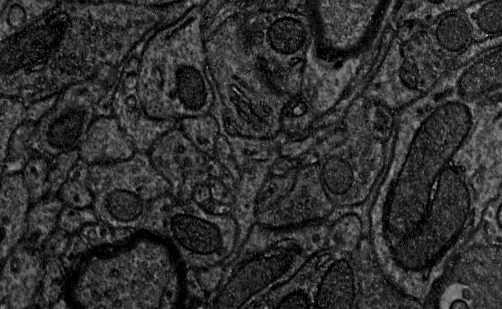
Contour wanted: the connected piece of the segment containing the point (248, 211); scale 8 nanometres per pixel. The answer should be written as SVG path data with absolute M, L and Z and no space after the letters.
M207 62L204 68L204 72L213 91L213 103L210 107L209 114L217 121L219 134L222 135L230 144L232 149L231 156L235 160L241 174L240 180L236 183L234 191L235 200L232 205L231 211L231 216L237 223L237 236L235 246L233 251L220 263L223 267L226 267L237 257L241 247L243 246L249 235L251 227L258 221L258 214L256 211L256 200L258 193L266 180L271 176L271 167L278 160L278 158L281 157L279 152L280 147L289 140L291 135L283 130L280 130L273 138L269 139L245 137L239 134L230 135L224 125L223 116L226 107L222 101L217 84L213 78L211 69Z

